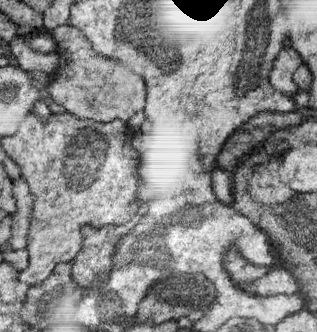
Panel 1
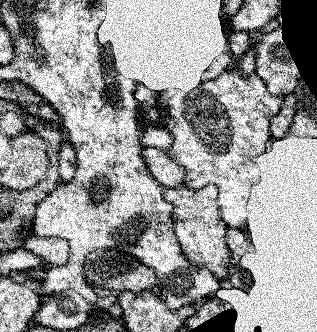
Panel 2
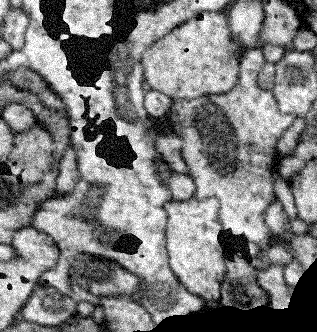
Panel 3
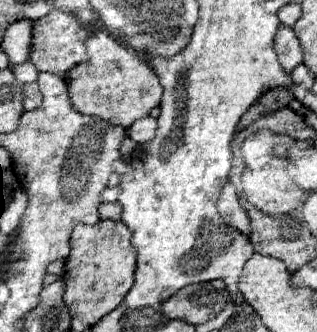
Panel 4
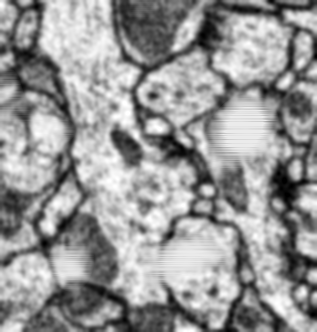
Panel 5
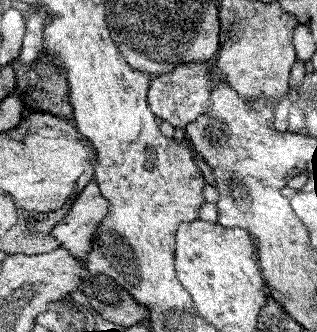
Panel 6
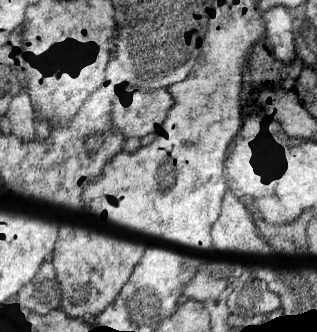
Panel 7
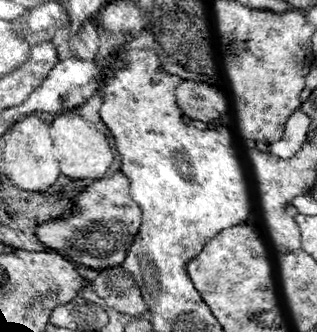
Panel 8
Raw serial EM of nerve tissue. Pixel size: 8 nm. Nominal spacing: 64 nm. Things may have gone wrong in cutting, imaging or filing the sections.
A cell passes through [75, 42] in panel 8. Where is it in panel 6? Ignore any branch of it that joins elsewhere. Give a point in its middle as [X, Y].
[46, 88]

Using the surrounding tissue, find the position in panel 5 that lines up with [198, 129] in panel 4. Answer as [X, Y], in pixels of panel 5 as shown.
[98, 123]

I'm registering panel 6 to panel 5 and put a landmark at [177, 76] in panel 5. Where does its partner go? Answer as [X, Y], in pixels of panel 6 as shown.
[190, 76]

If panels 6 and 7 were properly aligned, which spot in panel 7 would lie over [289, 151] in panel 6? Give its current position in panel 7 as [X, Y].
[23, 161]

